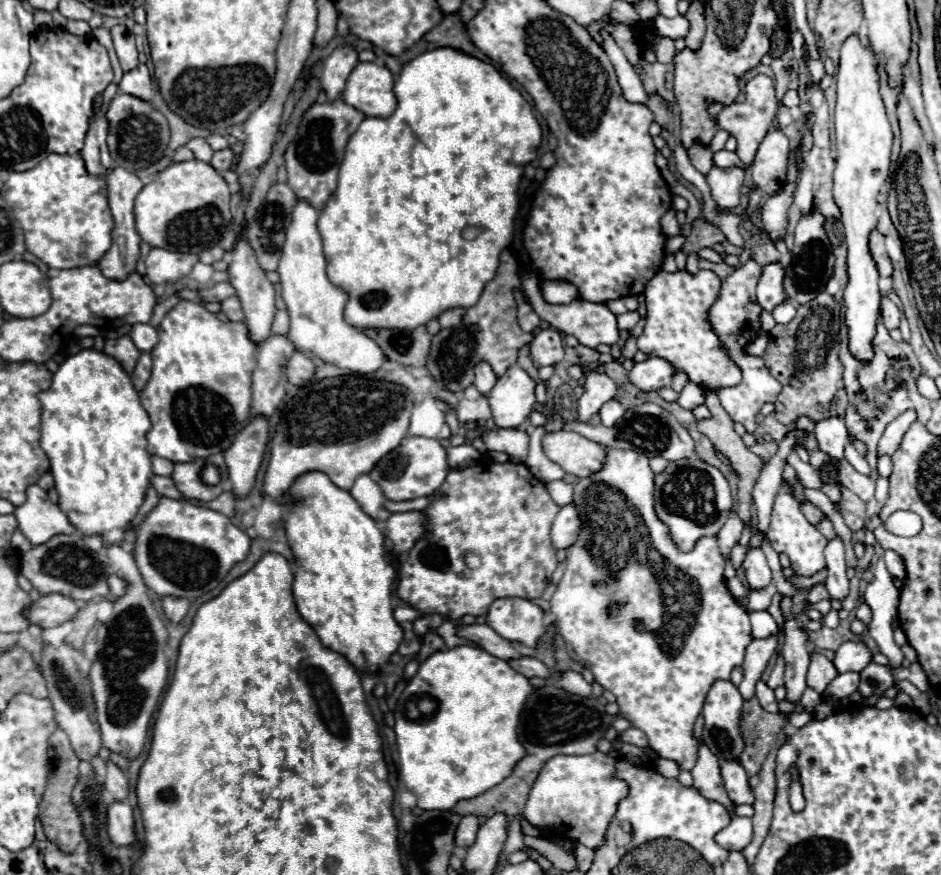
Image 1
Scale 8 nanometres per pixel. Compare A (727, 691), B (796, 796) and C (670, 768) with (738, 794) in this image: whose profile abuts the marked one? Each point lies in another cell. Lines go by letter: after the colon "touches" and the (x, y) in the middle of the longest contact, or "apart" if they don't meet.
A: touches (730, 760)
B: apart
C: apart

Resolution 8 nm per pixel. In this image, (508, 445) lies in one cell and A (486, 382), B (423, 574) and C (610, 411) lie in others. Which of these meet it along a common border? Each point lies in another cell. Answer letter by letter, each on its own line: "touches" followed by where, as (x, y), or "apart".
A: apart
B: touches (516, 462)
C: apart

